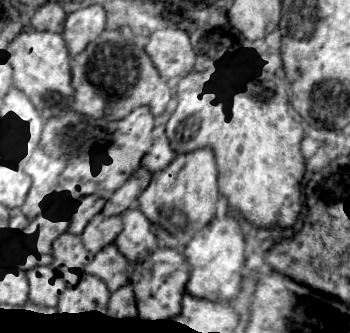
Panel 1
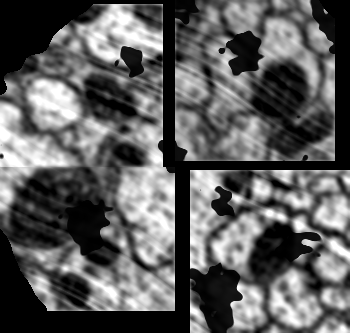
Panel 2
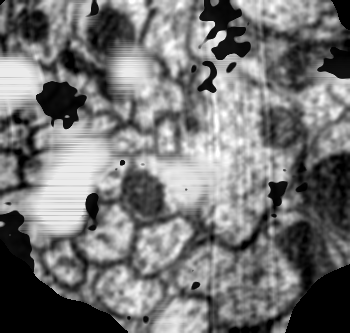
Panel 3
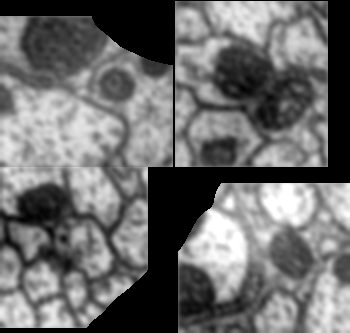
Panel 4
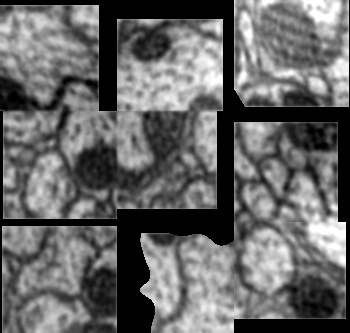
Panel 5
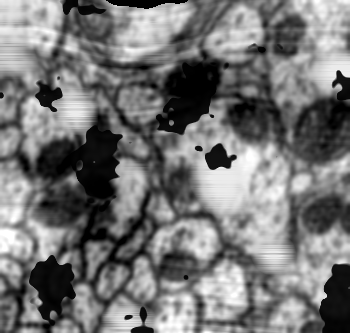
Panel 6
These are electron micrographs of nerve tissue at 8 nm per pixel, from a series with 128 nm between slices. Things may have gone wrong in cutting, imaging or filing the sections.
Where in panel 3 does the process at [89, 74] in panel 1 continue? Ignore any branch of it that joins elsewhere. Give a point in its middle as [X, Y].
[164, 37]

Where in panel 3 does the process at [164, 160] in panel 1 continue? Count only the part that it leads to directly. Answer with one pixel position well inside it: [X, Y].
[165, 135]

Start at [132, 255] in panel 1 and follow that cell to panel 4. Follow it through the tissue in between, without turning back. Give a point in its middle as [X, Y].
[32, 241]

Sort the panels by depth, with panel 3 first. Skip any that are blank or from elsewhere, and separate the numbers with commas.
3, 2, 4, 5, 6, 1

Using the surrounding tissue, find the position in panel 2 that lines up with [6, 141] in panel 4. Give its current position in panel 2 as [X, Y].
[196, 186]

